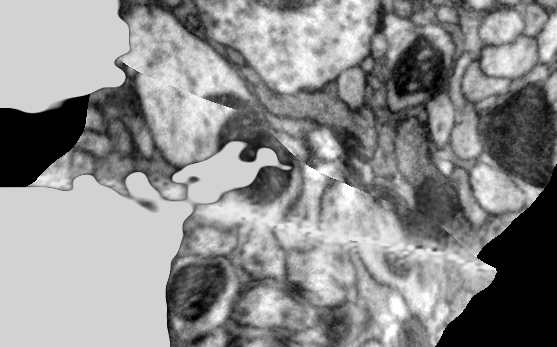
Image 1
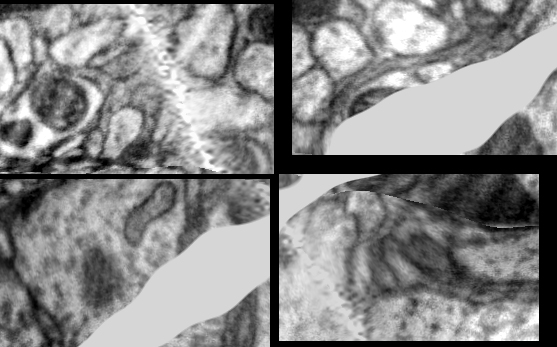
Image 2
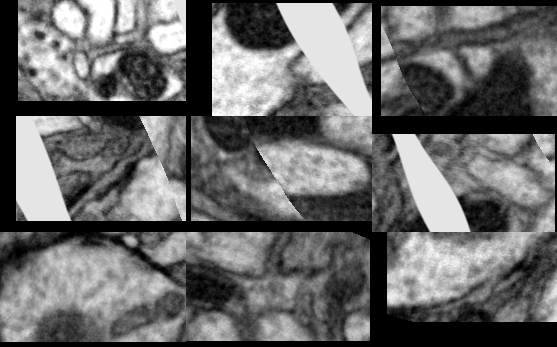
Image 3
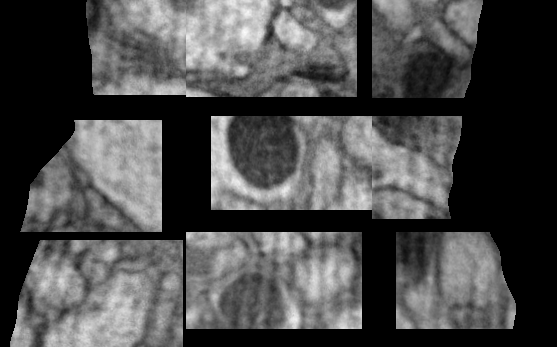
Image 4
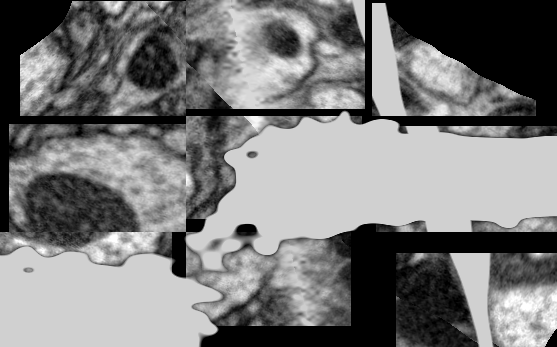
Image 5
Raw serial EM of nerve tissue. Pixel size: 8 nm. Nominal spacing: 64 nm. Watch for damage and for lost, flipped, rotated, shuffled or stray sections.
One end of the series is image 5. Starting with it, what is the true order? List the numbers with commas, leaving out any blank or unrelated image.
5, 1, 4, 3, 2

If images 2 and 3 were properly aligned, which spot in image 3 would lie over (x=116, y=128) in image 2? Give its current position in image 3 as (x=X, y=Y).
(x=177, y=240)

